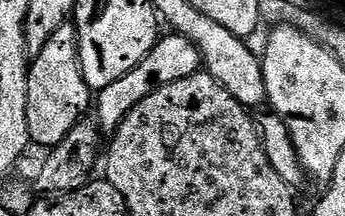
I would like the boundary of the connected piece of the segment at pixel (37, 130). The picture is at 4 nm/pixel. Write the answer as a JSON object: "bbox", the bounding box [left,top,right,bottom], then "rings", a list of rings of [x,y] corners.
{"bbox":[26,24,92,151],"rings":[[[73,24],[62,25],[39,53],[33,54],[26,70],[28,79],[28,135],[35,146],[43,145],[43,150],[49,151],[60,144],[72,131],[72,127],[79,125],[92,109],[92,91],[88,83],[84,83],[84,75],[80,71],[78,58],[78,31]]]}

